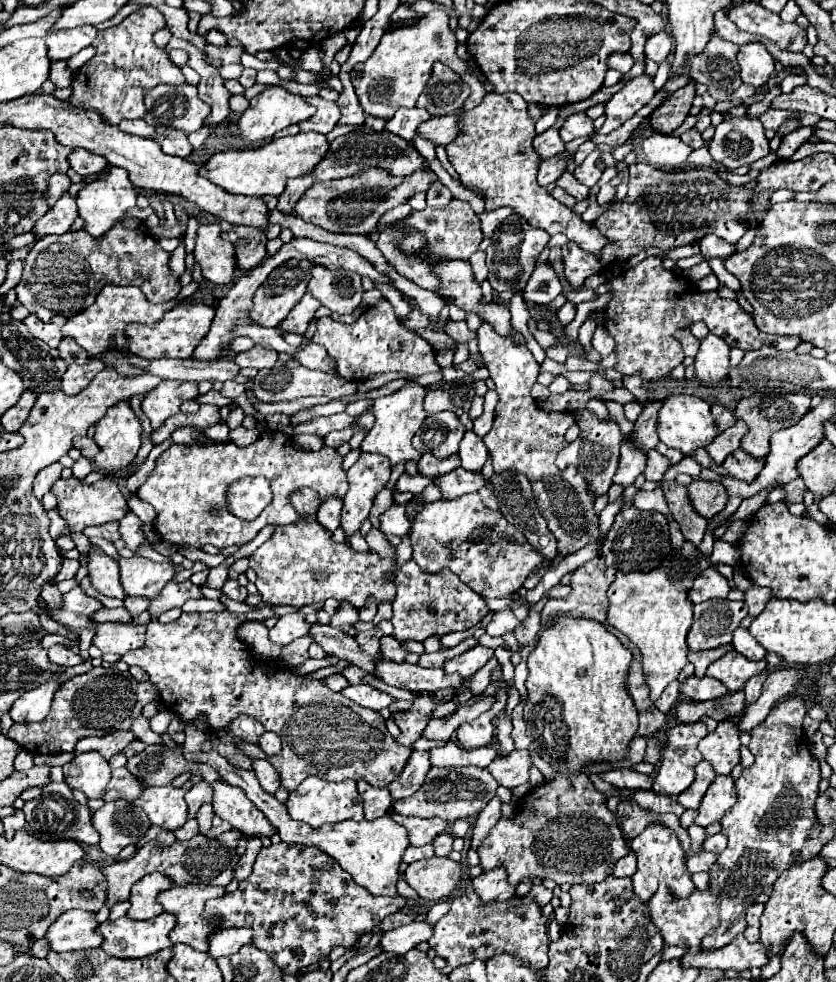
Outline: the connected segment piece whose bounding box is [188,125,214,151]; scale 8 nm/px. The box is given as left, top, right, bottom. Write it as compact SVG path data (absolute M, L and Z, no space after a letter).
M203 125L199 130L188 136L188 140L190 144L192 144L193 151L197 150L204 144L205 140L209 137L213 130L214 128L209 125Z

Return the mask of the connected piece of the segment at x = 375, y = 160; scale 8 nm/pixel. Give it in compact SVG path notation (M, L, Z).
M358 126L354 132L348 132L346 136L338 136L334 142L330 142L328 152L324 154L324 158L312 168L312 172L302 174L298 178L288 180L286 190L278 196L278 210L282 214L292 212L292 208L296 206L296 202L300 200L300 196L316 182L328 182L328 180L338 180L338 178L348 178L354 174L360 174L366 168L382 168L386 170L390 176L410 176L414 170L424 170L428 168L428 160L412 146L412 142L392 134L392 132L376 132L370 126Z

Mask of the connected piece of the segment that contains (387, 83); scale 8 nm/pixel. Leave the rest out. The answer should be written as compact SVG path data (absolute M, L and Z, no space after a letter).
M442 8L430 12L414 26L386 32L372 56L352 68L352 84L364 112L390 120L398 108L412 108L424 90L432 72L432 64L436 60L448 62L456 74L472 74L482 82L482 74L478 74L476 68L466 60L456 56L456 44L456 36L448 28L448 14Z

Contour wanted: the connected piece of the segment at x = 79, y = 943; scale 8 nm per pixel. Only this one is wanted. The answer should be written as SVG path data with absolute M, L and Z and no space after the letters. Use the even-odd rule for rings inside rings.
M68 910L52 922L44 938L48 940L48 948L54 952L98 948L102 938L96 932L96 926L92 912Z

